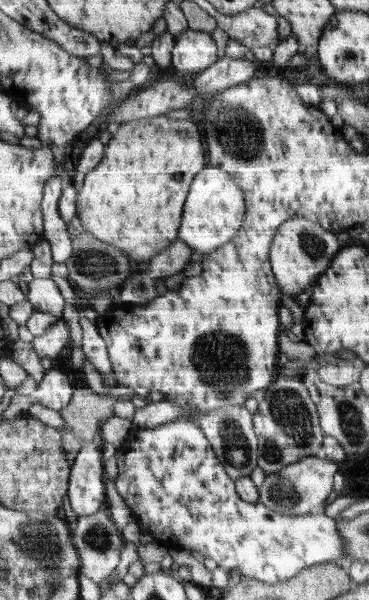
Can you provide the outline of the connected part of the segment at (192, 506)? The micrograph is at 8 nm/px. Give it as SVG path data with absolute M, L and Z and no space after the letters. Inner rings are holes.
M188 418L136 429L114 456L117 467L114 487L143 531L158 542L170 540L180 544L182 549L206 554L226 573L237 570L242 577L250 576L276 584L296 577L309 567L349 560L346 540L340 536L336 518L329 518L320 511L285 515L262 502L250 503L242 499L236 481L228 475L214 448L211 448L209 437L199 424Z

